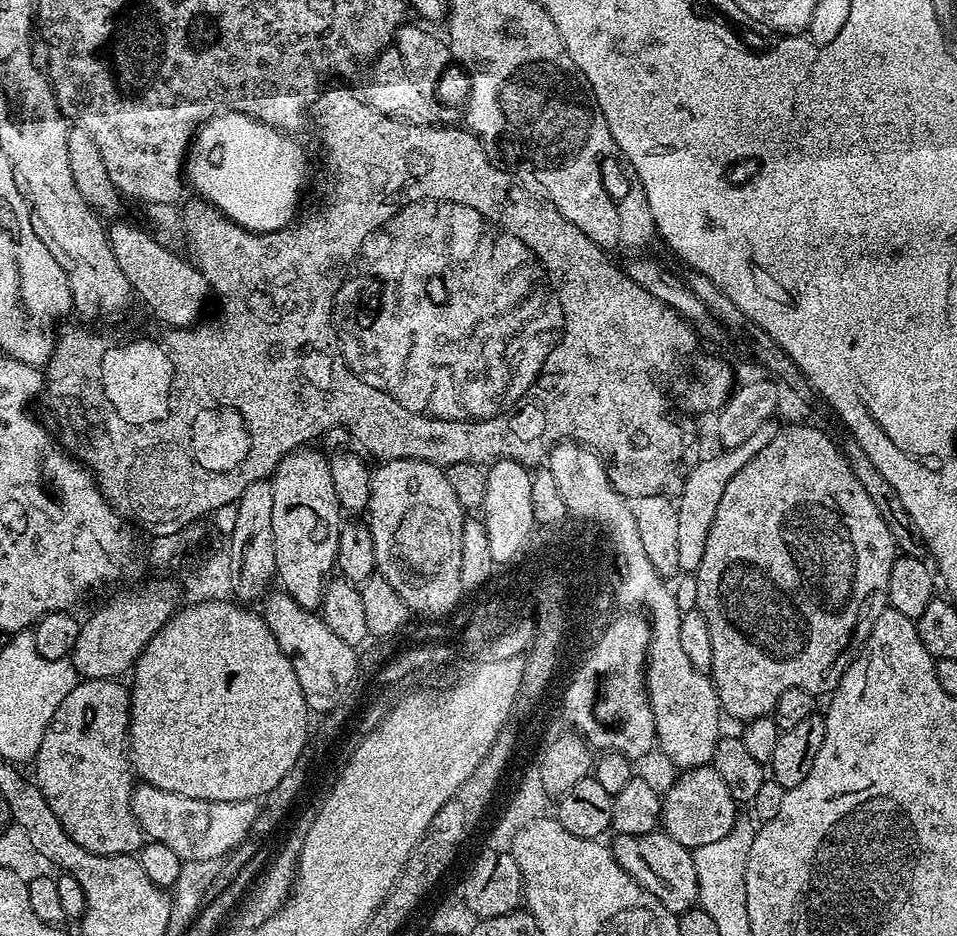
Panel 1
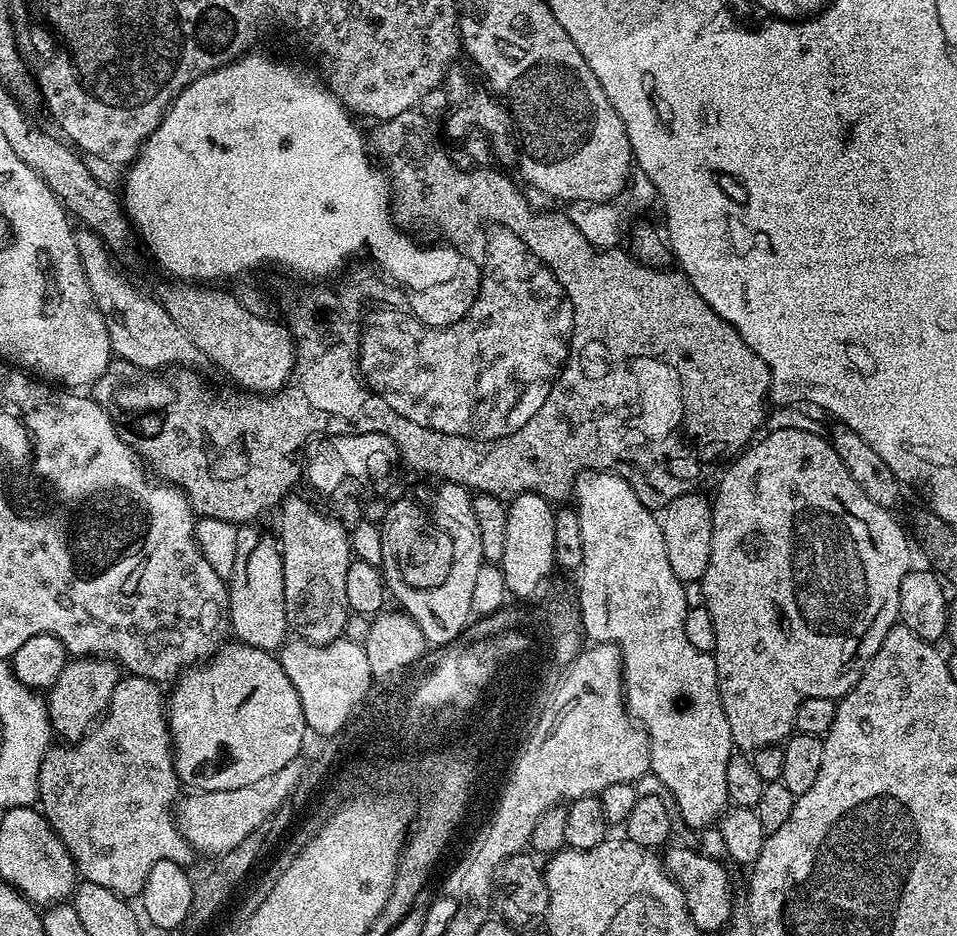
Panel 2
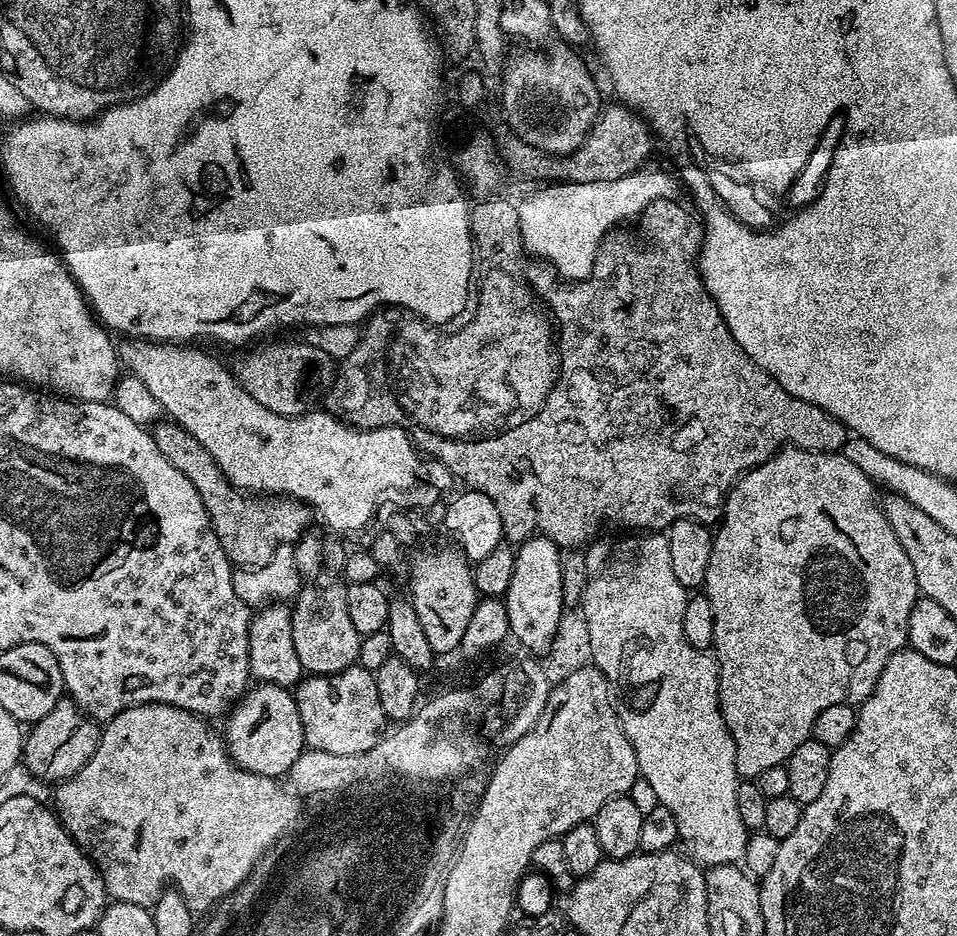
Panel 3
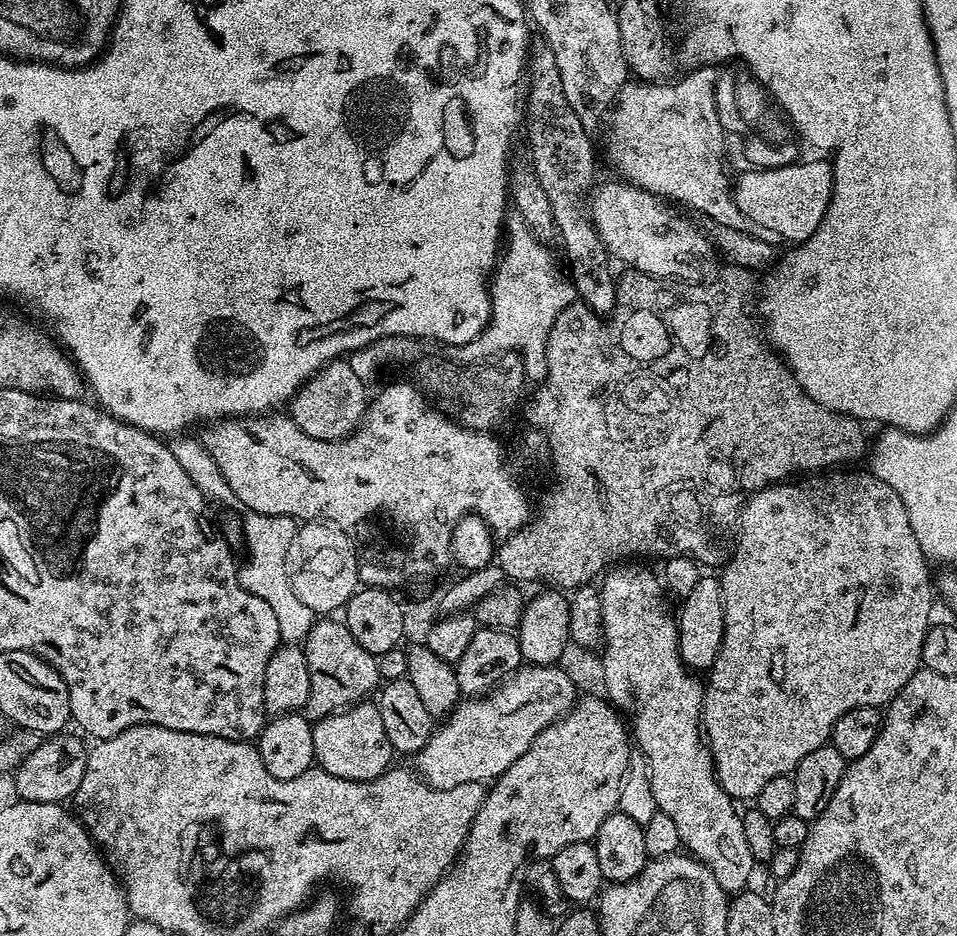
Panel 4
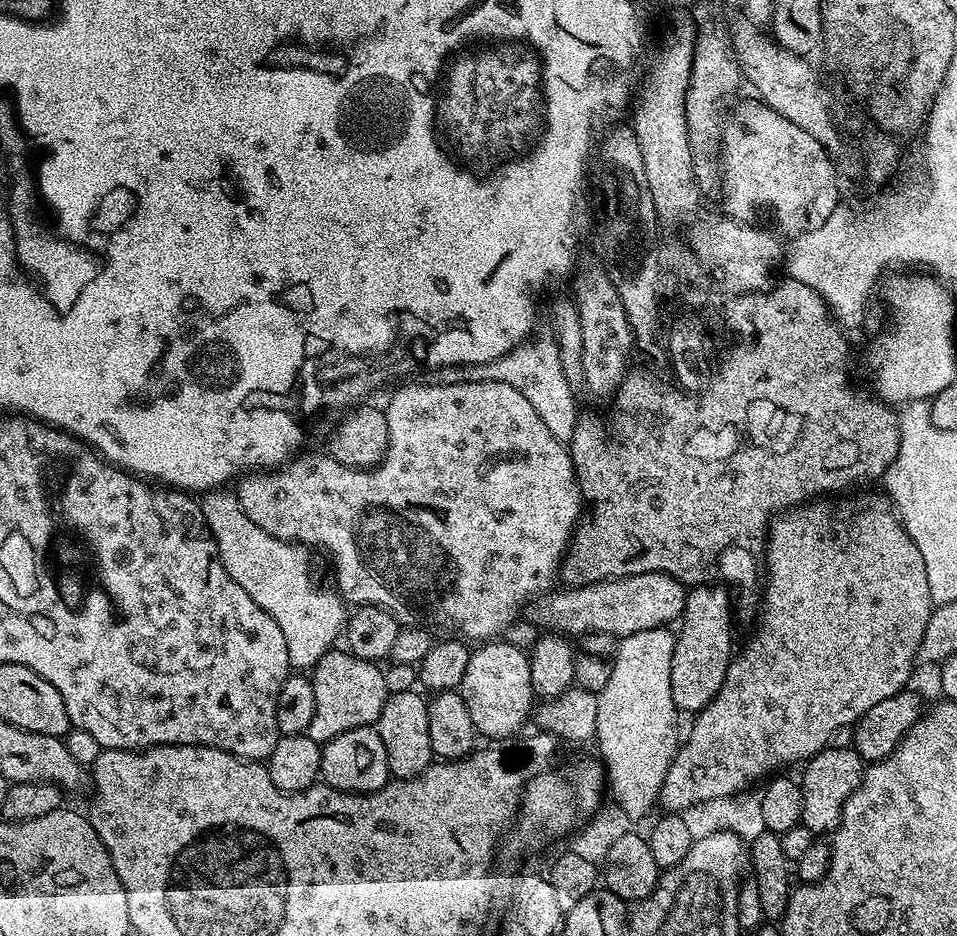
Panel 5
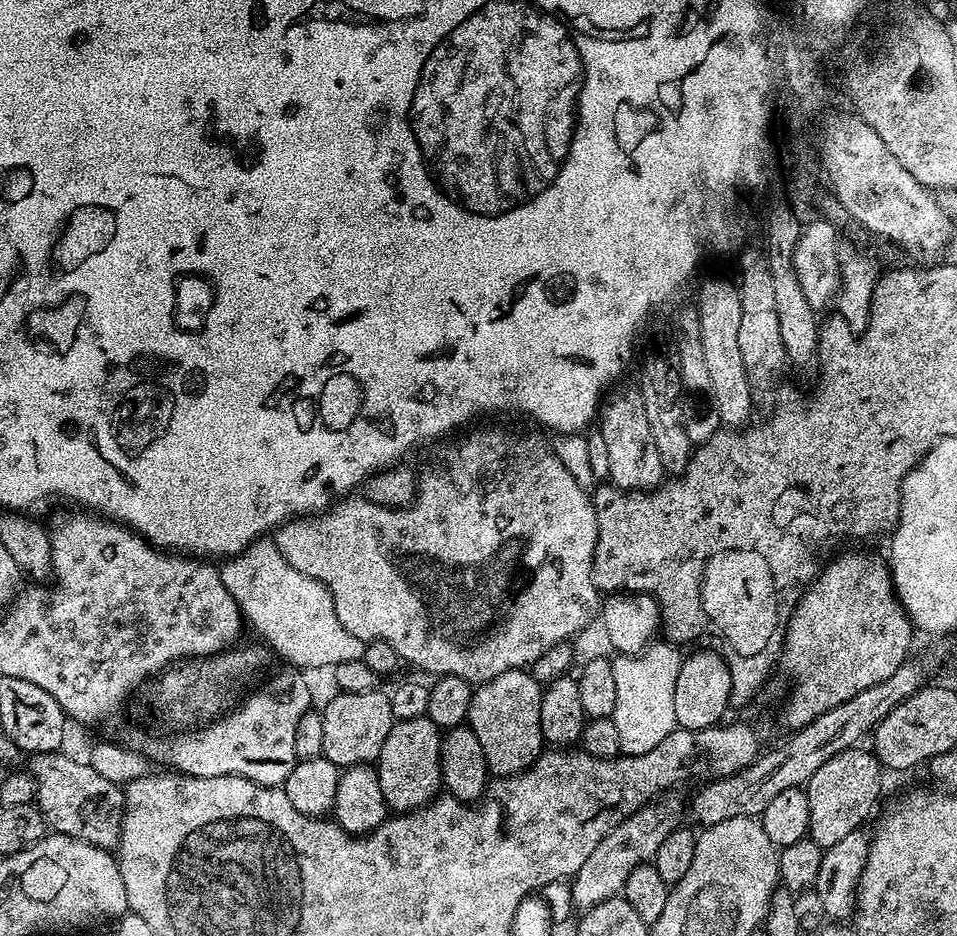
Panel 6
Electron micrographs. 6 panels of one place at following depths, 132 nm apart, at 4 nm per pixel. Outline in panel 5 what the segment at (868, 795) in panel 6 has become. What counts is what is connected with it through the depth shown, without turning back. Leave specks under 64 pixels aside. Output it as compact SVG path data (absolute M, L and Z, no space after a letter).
M845 746L823 748L819 754L803 765L804 777L798 783L802 790L802 814L800 823L806 826L817 837L824 838L835 832L842 818L842 806L846 806L846 798L854 794L854 790L864 777L865 761L860 759L855 748Z

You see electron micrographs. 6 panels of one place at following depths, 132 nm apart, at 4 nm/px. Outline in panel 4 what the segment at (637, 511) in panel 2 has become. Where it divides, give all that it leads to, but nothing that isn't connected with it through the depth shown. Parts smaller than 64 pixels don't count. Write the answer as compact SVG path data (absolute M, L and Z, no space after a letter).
M617 563L603 577L604 584L599 585L604 623L602 659L606 696L613 705L632 715L630 732L635 747L637 744L641 754L648 759L646 771L654 790L654 802L659 811L670 814L674 827L678 829L681 845L708 867L725 894L743 892L749 887L748 879L752 876L754 861L750 846L746 846L746 837L742 834L737 801L728 796L726 790L722 790L716 777L716 768L712 765L712 754L702 735L700 711L704 705L704 684L701 677L699 680L696 677L699 675L682 662L678 646L678 620L673 613L672 616L668 613L668 604L664 601L666 588L661 577L636 564L639 563Z

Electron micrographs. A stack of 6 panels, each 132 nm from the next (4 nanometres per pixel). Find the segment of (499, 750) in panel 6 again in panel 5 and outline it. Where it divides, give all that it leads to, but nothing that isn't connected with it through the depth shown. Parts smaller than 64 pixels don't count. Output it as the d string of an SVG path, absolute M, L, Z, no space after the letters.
M503 638L481 643L473 647L471 653L458 689L460 697L462 702L466 702L466 710L470 710L477 733L481 737L489 736L492 739L489 741L504 742L500 740L514 735L527 720L529 723L534 712L529 653Z

